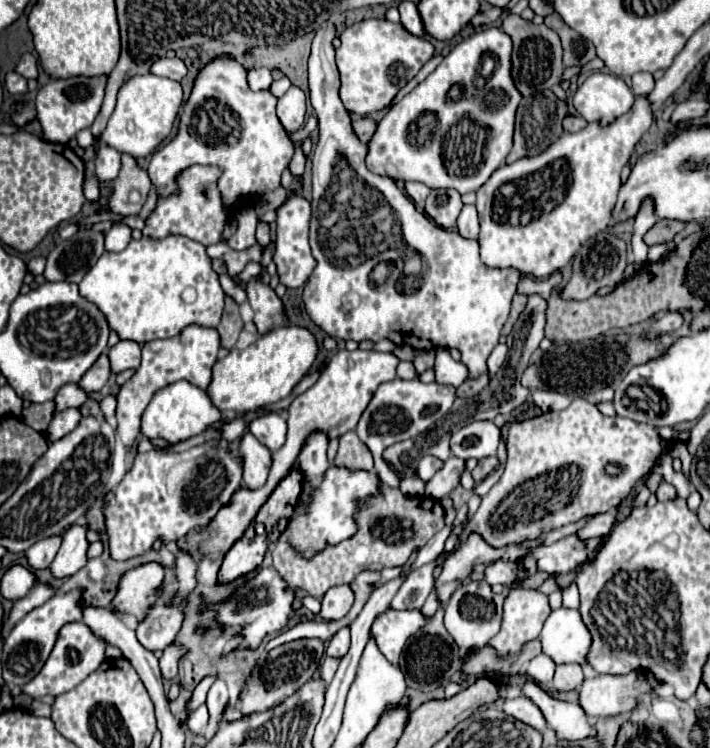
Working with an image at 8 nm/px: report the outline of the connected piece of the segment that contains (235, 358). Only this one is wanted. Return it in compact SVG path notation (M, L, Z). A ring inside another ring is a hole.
M283 325L265 335L245 349L231 349L213 367L213 381L207 389L213 405L223 413L245 413L259 407L277 403L289 397L295 385L307 375L317 357L317 339L305 327Z

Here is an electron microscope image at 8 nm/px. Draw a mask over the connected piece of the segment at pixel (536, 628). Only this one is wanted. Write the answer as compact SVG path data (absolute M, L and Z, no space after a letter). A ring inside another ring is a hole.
M513 589L505 599L501 631L489 641L501 655L521 649L529 639L539 637L545 619L551 615L547 595L535 589Z

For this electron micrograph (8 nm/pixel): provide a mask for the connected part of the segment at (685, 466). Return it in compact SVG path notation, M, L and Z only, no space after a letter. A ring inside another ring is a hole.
M675 441L675 443L670 447L668 453L671 455L671 457L676 457L681 460L682 472L685 477L689 479L689 468L692 463L693 457L687 449L686 442Z

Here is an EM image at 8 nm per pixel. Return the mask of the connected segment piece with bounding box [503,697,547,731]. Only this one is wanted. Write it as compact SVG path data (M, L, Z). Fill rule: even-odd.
M517 697L517 699L511 699L511 701L505 701L503 705L503 711L519 721L523 721L525 725L531 725L533 729L537 731L543 731L547 727L547 721L543 717L543 713L539 711L539 707L527 699L527 697Z

